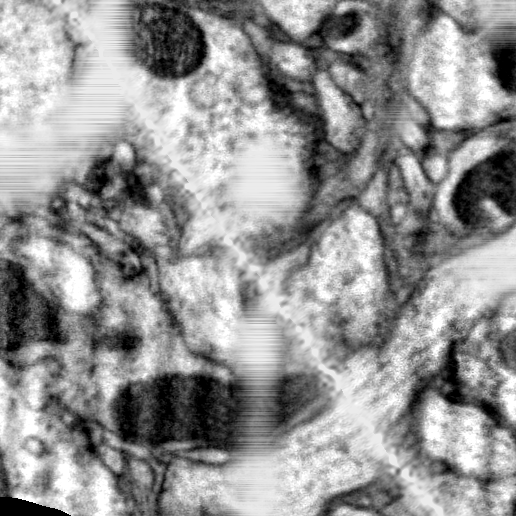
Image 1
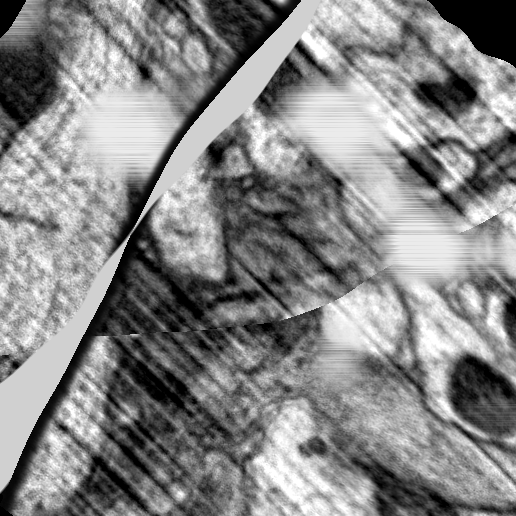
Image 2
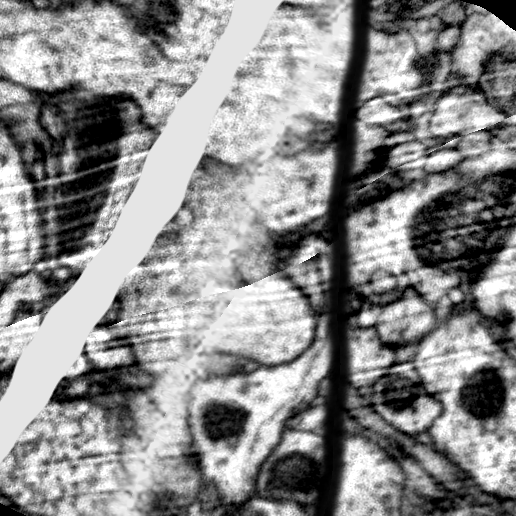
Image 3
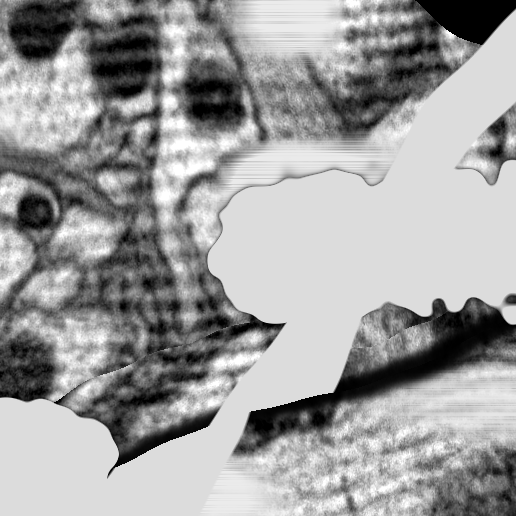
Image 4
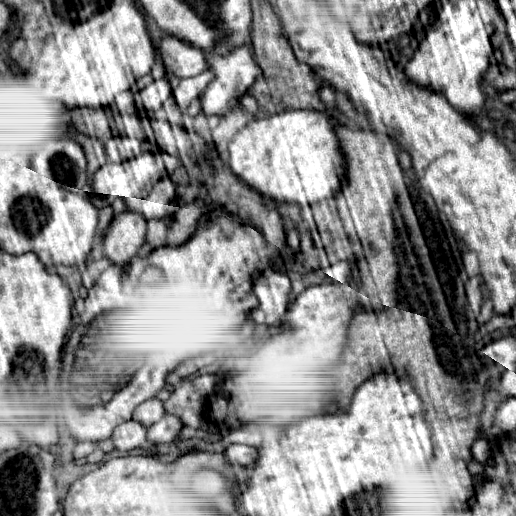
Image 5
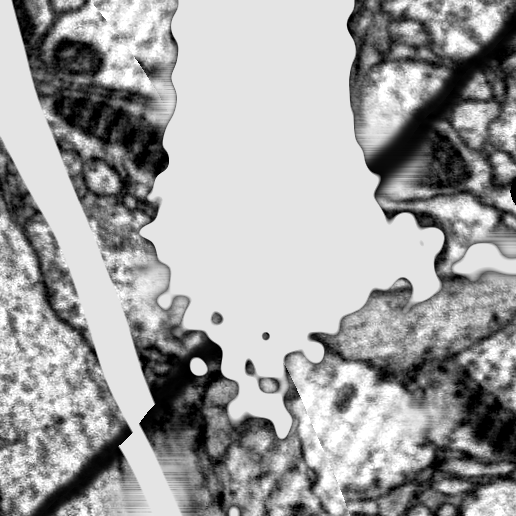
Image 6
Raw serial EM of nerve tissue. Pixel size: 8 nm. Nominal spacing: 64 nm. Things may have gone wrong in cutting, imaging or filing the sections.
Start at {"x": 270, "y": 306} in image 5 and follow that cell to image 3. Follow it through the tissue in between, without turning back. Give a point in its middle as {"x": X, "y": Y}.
{"x": 238, "y": 416}

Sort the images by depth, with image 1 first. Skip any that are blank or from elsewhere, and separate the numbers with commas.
1, 5, 3, 4, 2, 6

